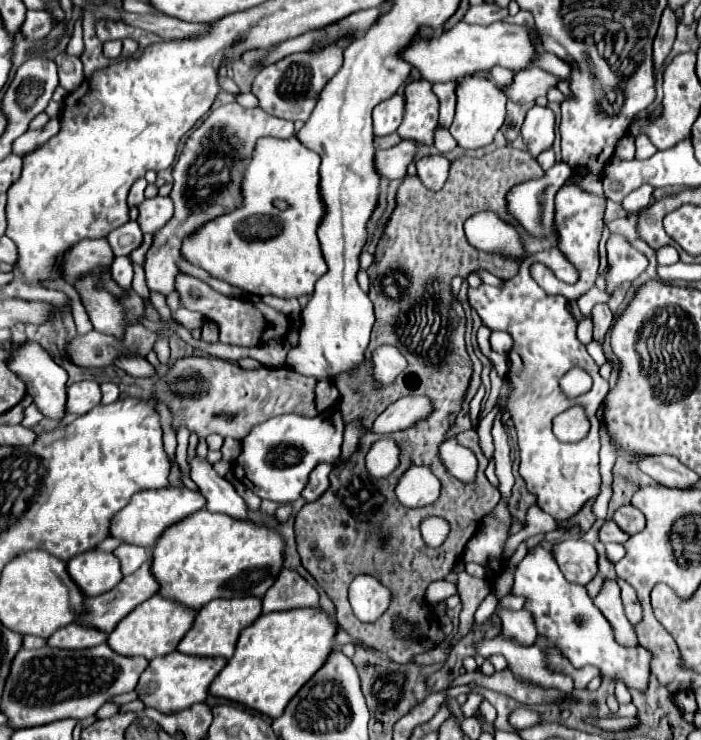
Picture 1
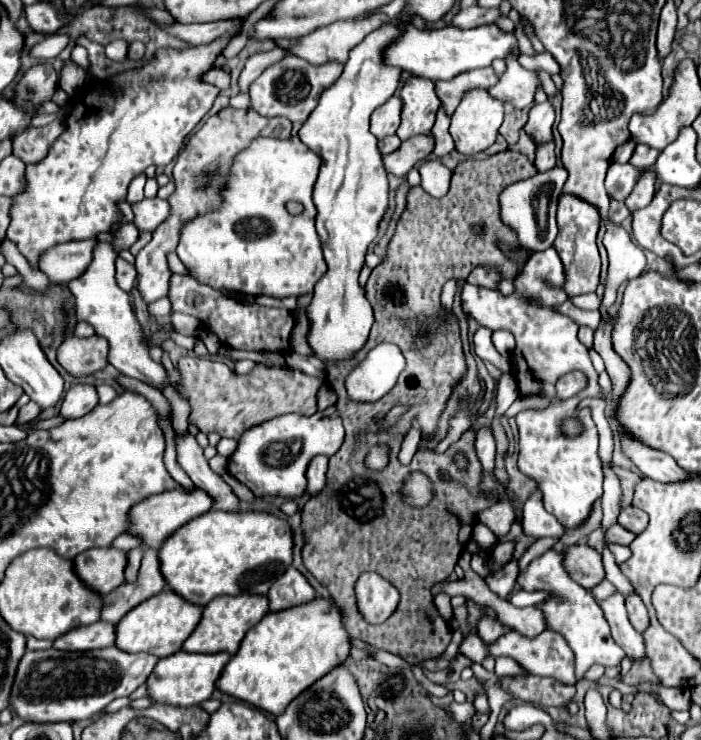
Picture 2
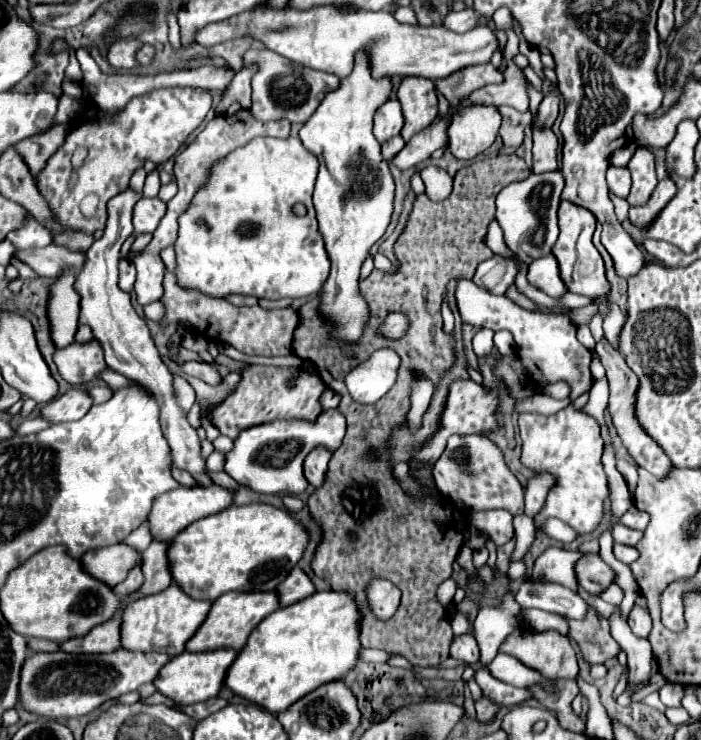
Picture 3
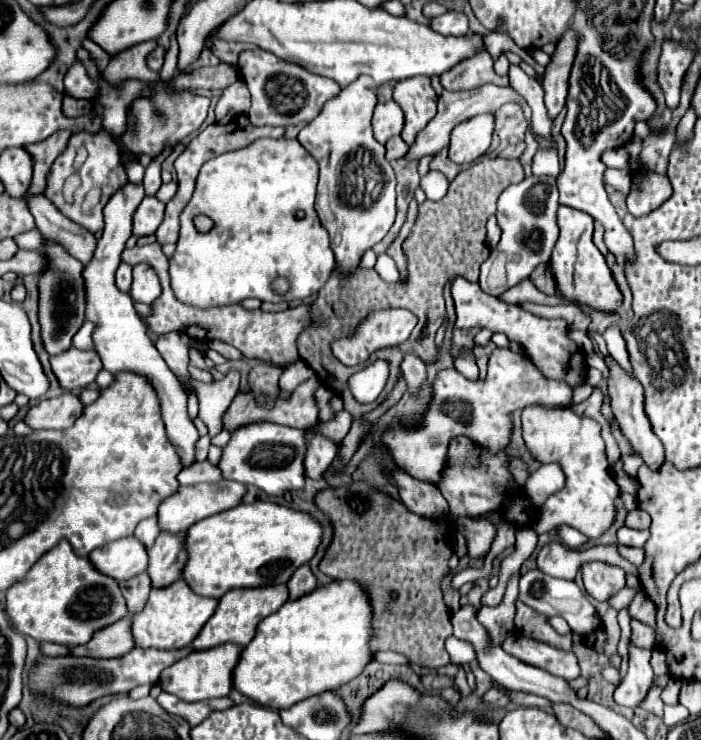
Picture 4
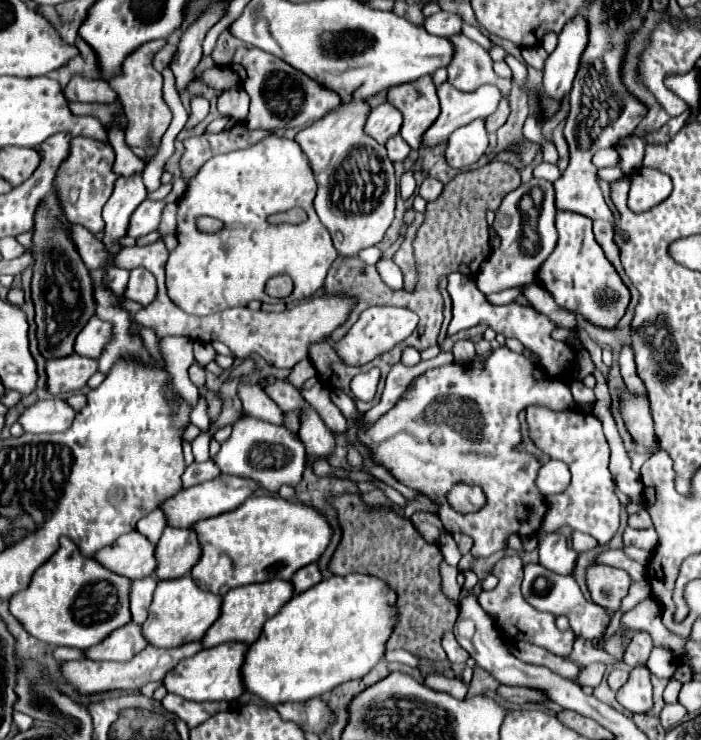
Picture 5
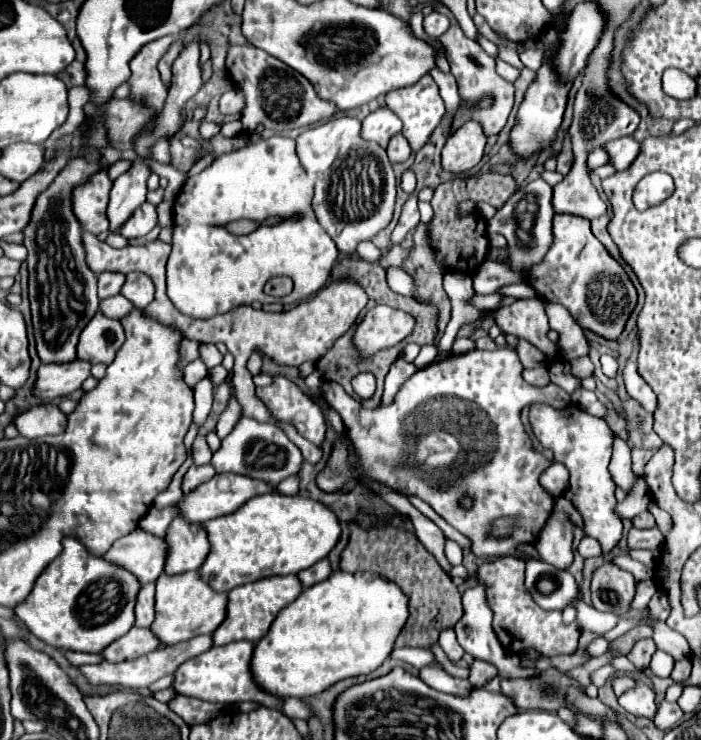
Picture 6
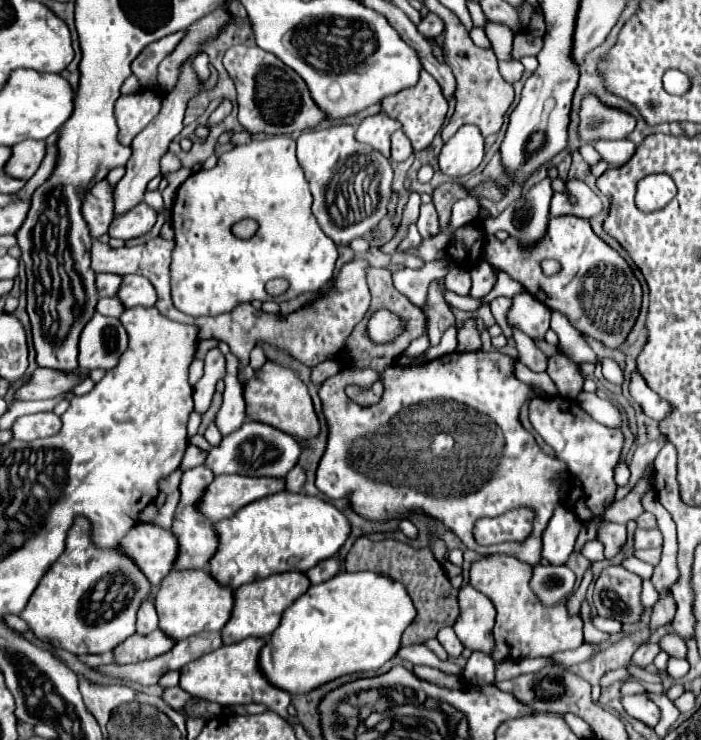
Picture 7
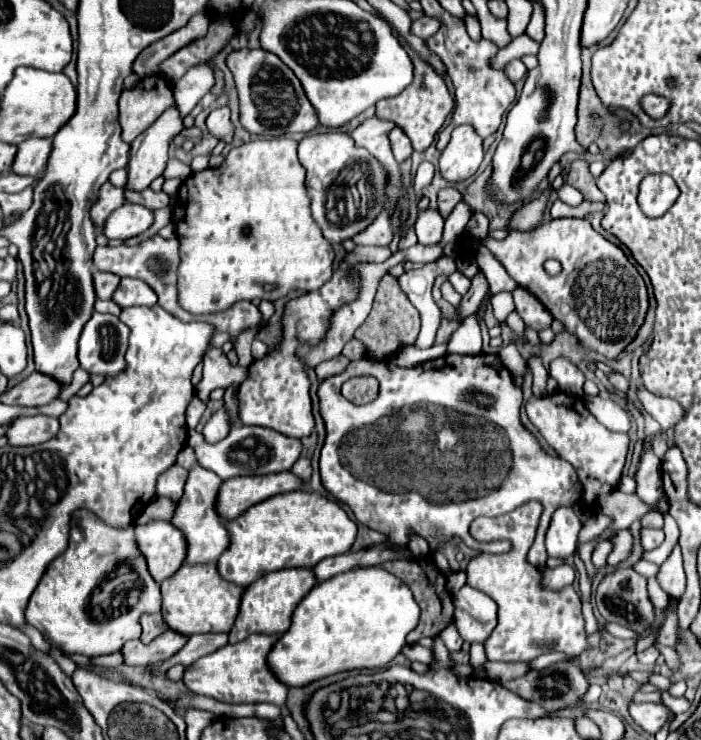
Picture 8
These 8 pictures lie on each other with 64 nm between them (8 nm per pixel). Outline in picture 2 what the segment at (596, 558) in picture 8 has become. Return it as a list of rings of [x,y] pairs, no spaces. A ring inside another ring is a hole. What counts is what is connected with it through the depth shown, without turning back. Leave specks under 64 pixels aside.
[[[534,488],[534,492],[524,502],[524,534],[530,538],[562,538],[566,528],[544,510],[542,504],[542,492],[540,488]]]

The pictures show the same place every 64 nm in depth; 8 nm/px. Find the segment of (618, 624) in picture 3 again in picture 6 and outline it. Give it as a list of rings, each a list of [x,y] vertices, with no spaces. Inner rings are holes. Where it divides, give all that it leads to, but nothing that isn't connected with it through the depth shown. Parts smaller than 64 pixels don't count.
[[[638,682],[634,690],[628,690],[626,694],[622,694],[618,698],[618,702],[626,712],[630,712],[634,716],[642,716],[642,718],[650,718],[650,720],[656,716],[654,692],[642,682]]]

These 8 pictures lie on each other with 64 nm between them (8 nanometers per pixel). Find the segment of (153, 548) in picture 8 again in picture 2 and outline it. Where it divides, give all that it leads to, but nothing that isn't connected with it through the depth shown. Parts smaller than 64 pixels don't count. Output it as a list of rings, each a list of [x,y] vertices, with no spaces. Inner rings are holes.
[[[94,548],[74,558],[78,576],[100,594],[108,594],[124,582],[126,552],[118,548]]]

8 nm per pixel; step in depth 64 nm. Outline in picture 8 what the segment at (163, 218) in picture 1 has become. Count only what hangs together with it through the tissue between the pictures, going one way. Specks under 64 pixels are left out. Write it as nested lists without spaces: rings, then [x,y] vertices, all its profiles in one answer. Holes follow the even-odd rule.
[[[124,202],[120,208],[116,208],[104,222],[102,234],[112,240],[126,240],[132,236],[142,234],[144,230],[148,230],[152,224],[152,212],[140,204],[130,204]]]

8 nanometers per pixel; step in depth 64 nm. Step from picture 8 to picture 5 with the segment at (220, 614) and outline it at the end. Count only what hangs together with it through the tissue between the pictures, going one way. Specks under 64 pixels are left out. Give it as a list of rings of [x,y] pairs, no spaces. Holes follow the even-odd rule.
[[[190,574],[180,576],[176,580],[156,580],[156,582],[158,586],[154,592],[150,616],[142,626],[144,636],[148,636],[148,642],[160,648],[174,648],[178,644],[186,644],[188,640],[200,640],[204,632],[218,620],[222,596],[198,588]]]

